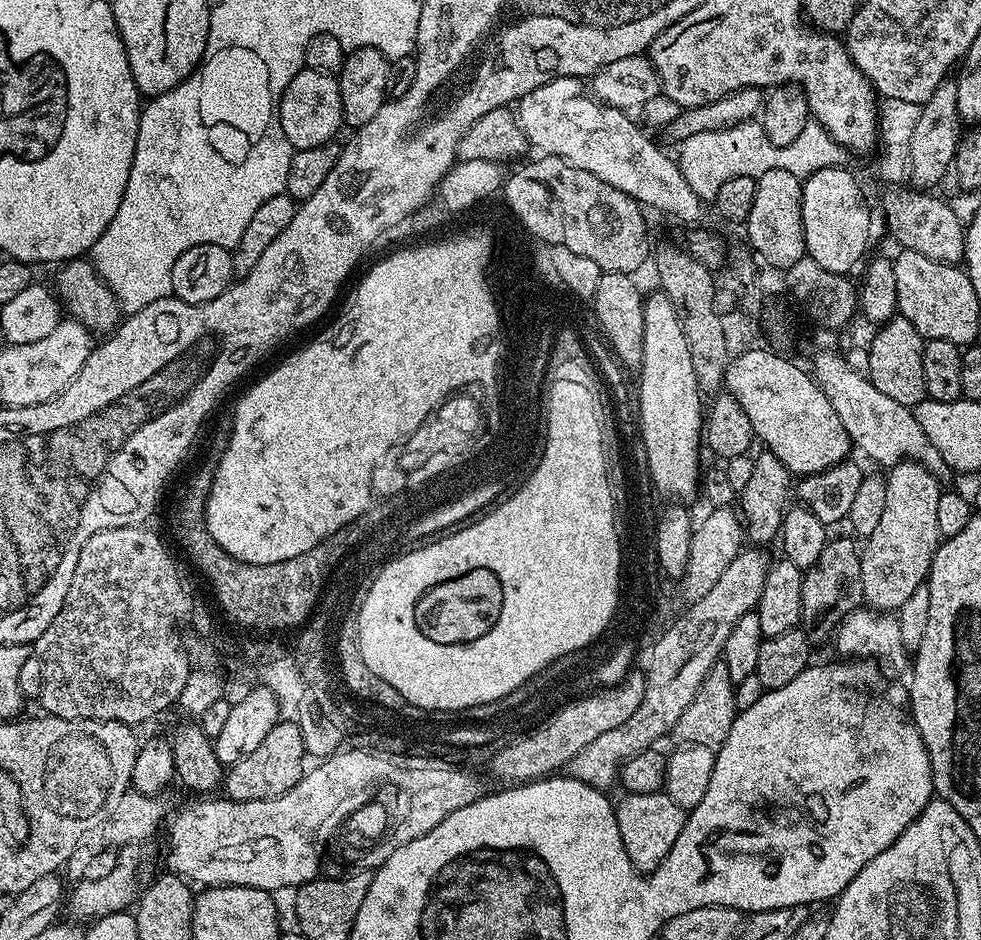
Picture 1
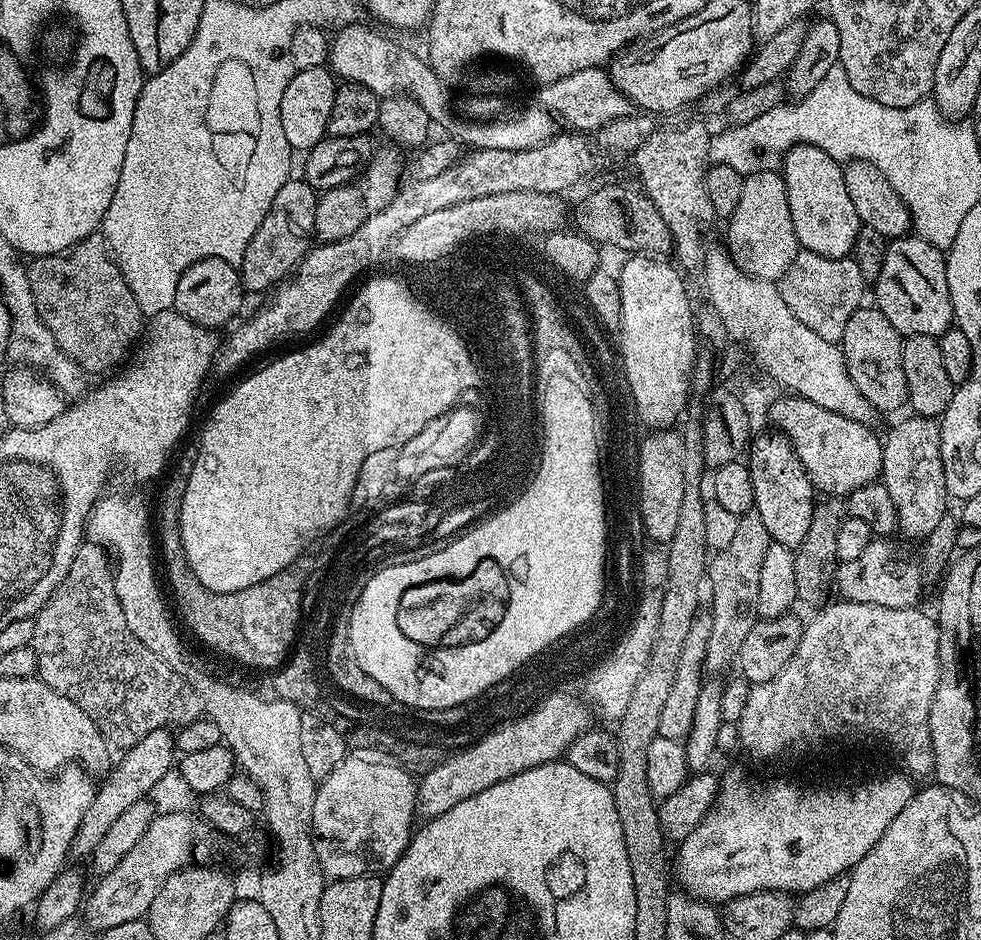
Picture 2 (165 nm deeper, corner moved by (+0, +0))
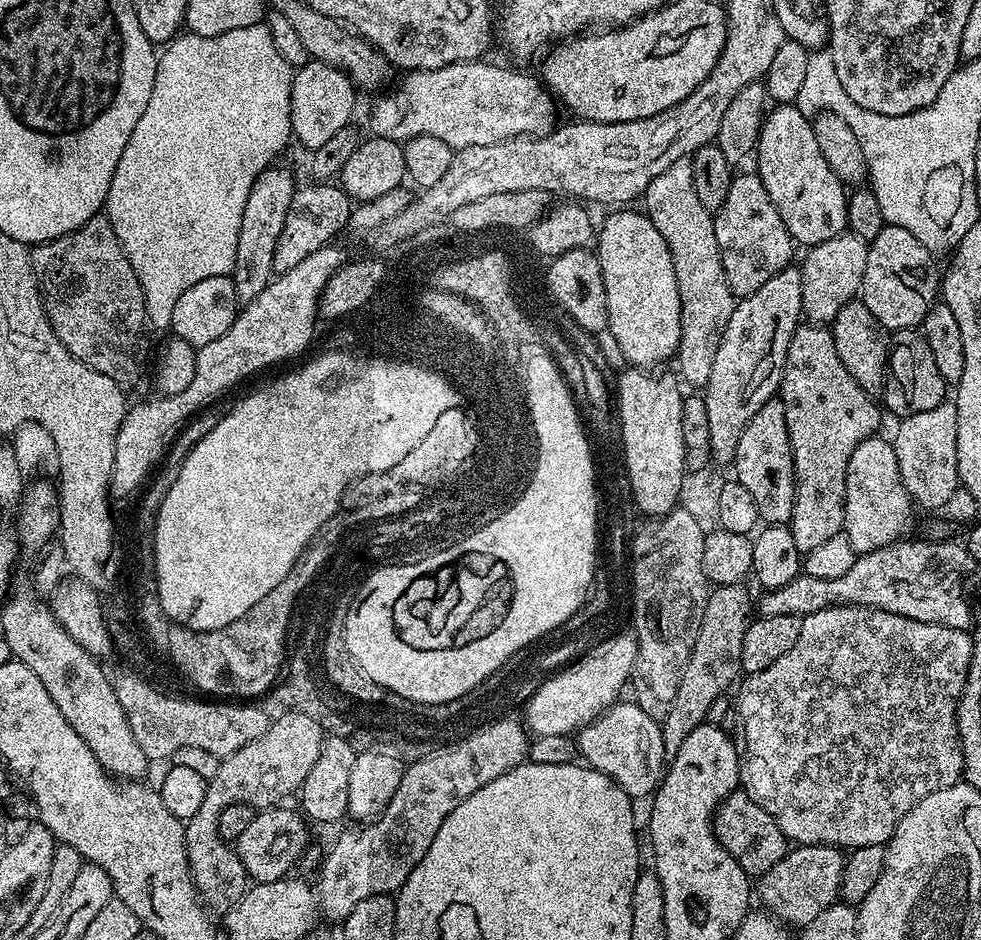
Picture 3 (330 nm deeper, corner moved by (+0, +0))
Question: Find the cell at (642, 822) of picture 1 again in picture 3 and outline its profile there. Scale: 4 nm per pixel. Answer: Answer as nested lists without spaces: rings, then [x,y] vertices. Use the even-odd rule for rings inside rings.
[[[742,790],[731,792],[719,808],[714,817],[716,837],[722,847],[746,870],[750,878],[759,878],[768,872],[790,851],[790,841],[778,830],[778,822],[758,806]]]

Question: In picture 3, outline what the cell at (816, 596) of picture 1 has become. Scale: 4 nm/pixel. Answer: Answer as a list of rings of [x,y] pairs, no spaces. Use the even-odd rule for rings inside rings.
[[[811,322],[797,328],[794,338],[790,338],[790,350],[786,350],[786,362],[784,363],[778,398],[784,404],[784,409],[786,410],[786,430],[790,434],[790,450],[794,458],[794,506],[792,507],[790,527],[798,550],[801,554],[807,554],[810,550],[823,546],[829,538],[834,538],[843,533],[844,507],[846,506],[846,470],[850,462],[850,454],[854,454],[854,450],[866,438],[877,435],[881,431],[880,412],[882,413],[882,408],[869,392],[862,390],[862,386],[858,386],[858,382],[854,382],[854,378],[850,378],[850,370],[846,370],[846,366],[842,366],[842,358],[838,358],[838,346],[834,346],[834,338],[831,331],[827,327]]]

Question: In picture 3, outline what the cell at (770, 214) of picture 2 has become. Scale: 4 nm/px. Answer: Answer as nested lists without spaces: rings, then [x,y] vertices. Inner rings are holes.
[[[755,174],[733,175],[726,202],[722,202],[714,214],[714,238],[718,238],[726,282],[737,298],[754,294],[758,286],[793,263],[792,235],[786,230],[786,222],[782,222],[782,214],[778,214],[774,202],[770,202],[766,186],[762,186],[760,177]]]

